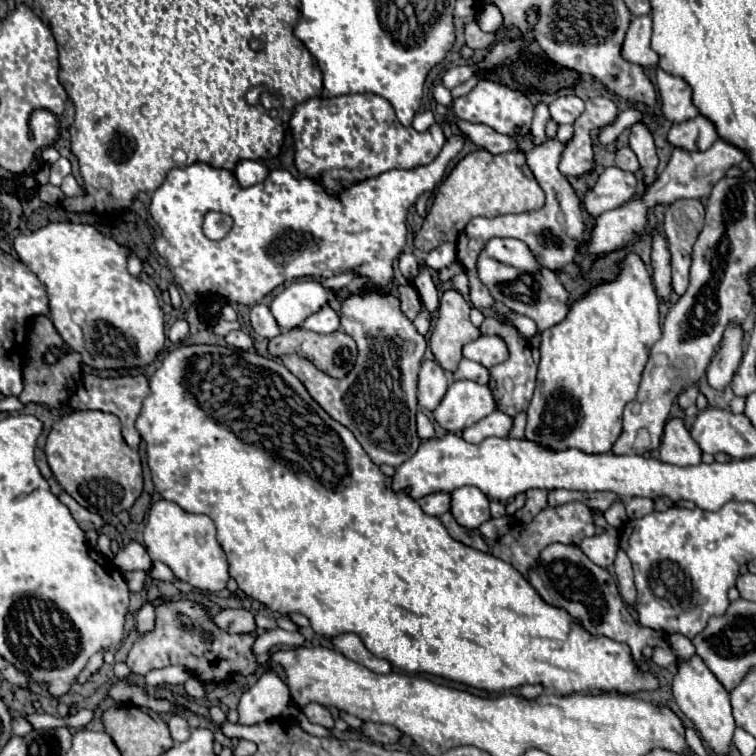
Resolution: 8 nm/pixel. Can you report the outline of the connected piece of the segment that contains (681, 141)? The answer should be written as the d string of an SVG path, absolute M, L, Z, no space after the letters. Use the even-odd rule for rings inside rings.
M701 114L693 120L683 122L683 124L673 124L669 134L667 134L667 142L673 148L681 148L681 150L687 150L687 152L695 152L695 150L703 152L717 138L719 136L717 136L715 126Z

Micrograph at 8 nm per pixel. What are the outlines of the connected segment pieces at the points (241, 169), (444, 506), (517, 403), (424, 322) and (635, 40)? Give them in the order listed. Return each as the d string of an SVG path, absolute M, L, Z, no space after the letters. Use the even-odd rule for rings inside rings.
M241 160L237 162L235 170L233 170L237 182L241 184L241 188L249 188L253 184L259 184L265 180L265 176L269 174L269 170L261 161Z
M437 492L437 494L429 494L429 496L423 496L421 500L417 500L417 504L421 506L421 510L429 516L441 516L445 512L449 512L449 500L451 496L449 494L443 494L443 492Z
M485 318L483 324L479 326L479 332L483 336L499 336L505 340L507 350L509 350L509 358L503 364L497 364L493 368L489 368L489 388L493 388L493 396L497 396L497 410L505 412L507 416L515 416L519 412L525 412L529 406L529 400L533 396L535 390L535 374L537 374L537 366L531 358L531 346L525 338L519 336L517 328L513 324L505 324L499 322L497 318Z
M421 300L421 316L417 316L417 320L413 320L413 324L415 324L415 328L417 328L421 334L427 334L427 332L429 332L431 320L429 320L429 310L423 306L423 300Z
M639 16L629 24L629 32L625 34L625 42L621 46L621 56L633 64L643 68L657 66L657 54L649 46L651 42L651 18Z

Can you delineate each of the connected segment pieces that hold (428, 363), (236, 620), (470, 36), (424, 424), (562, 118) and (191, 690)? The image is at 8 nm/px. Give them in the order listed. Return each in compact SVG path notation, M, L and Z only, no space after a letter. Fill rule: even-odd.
M423 360L419 372L419 406L427 410L435 410L441 398L445 396L449 386L449 378L445 370L435 360Z
M221 610L219 614L213 616L213 622L217 624L217 628L225 630L225 632L233 632L233 634L249 634L255 630L255 620L253 614L249 610Z
M469 22L465 24L465 38L467 38L469 48L483 50L497 42L497 32L483 32L477 22Z
M417 412L417 434L419 434L419 438L425 438L425 440L435 436L433 422L423 412Z
M559 96L549 104L551 120L557 124L573 124L581 116L583 108L585 104L579 96Z
M191 676L187 682L185 682L185 690L189 696L193 698L203 698L207 694L207 688L205 684L201 684L201 680L197 680L197 676Z

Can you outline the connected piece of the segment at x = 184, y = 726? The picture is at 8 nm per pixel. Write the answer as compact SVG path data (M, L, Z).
M179 714L171 716L171 720L169 720L169 732L171 732L171 738L175 742L185 742L189 738L189 734L191 734L187 720L181 718Z

